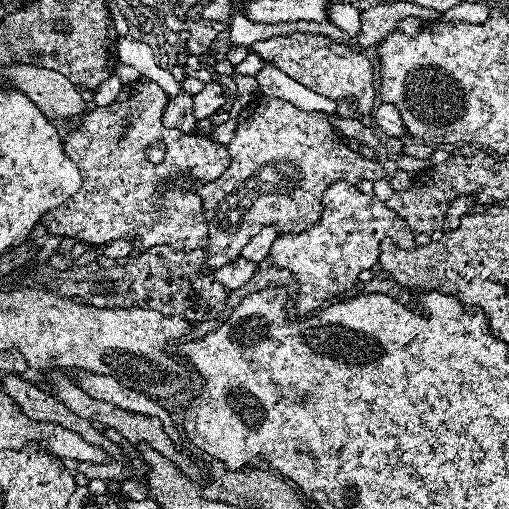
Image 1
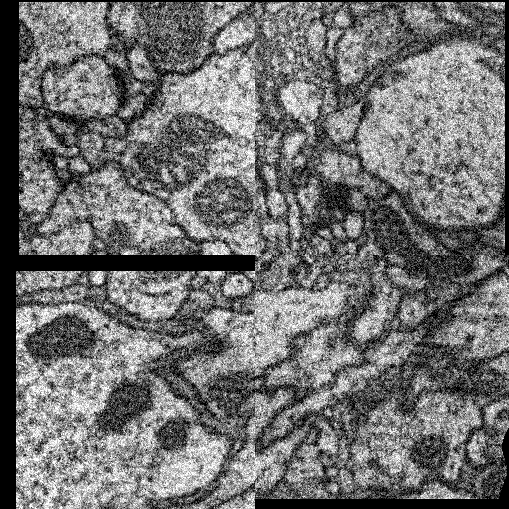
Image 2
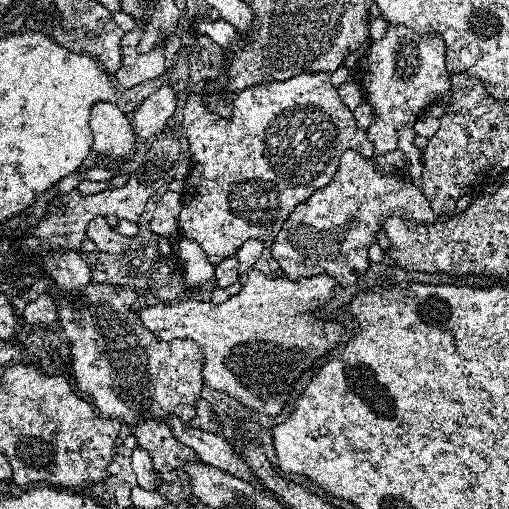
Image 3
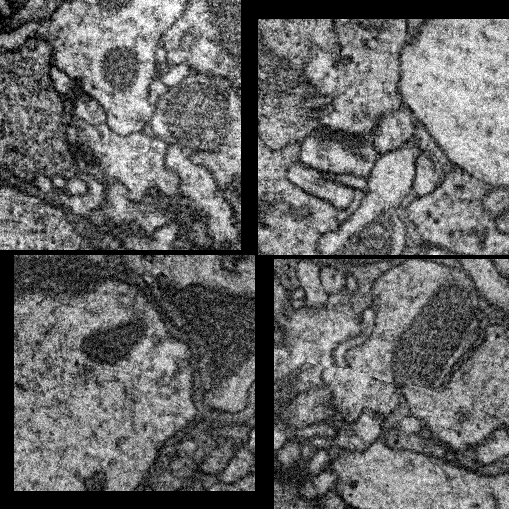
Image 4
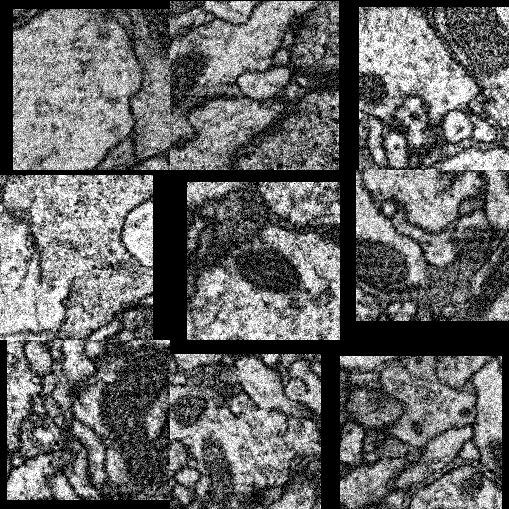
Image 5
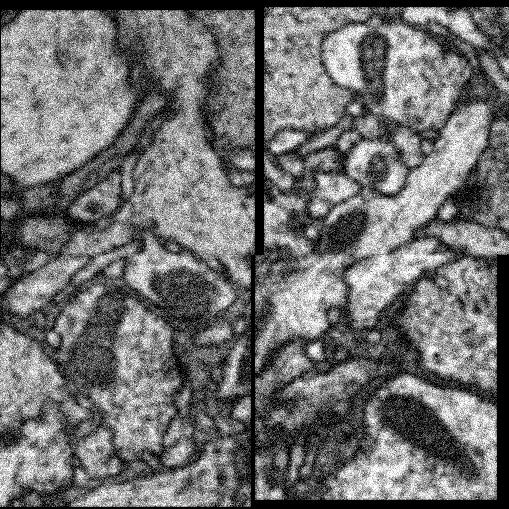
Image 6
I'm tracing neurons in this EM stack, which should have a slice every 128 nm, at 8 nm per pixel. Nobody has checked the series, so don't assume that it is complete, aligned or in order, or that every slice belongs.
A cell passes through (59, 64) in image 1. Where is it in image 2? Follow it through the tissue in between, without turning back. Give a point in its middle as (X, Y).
(416, 11)

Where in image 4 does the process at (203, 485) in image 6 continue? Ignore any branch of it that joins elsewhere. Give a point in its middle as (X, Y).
(383, 481)

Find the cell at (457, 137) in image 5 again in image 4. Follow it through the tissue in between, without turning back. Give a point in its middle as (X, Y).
(410, 426)

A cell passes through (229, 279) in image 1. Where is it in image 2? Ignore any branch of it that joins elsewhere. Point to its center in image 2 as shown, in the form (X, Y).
(236, 285)

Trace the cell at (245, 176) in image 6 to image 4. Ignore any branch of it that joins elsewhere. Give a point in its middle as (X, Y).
(338, 155)

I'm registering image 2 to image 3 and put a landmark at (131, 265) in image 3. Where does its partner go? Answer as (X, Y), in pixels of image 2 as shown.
(323, 259)

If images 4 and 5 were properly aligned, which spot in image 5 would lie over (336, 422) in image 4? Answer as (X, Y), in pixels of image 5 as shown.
(15, 452)

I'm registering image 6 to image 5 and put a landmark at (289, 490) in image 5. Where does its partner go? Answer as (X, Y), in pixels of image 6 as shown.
(455, 132)

